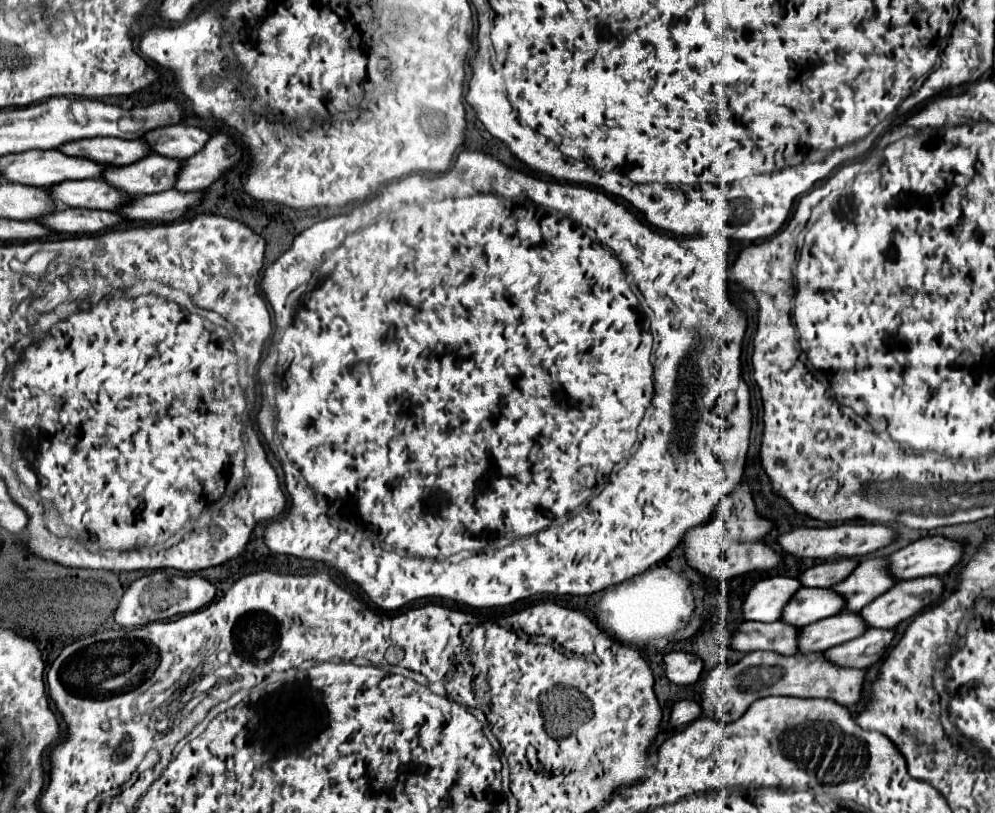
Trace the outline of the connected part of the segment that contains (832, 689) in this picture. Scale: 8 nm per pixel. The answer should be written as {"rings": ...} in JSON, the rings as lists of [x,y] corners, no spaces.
{"rings":[[[751,652],[741,658],[737,664],[731,664],[723,670],[711,670],[703,674],[705,694],[713,700],[715,718],[719,722],[737,720],[751,702],[763,696],[797,696],[797,698],[829,698],[837,704],[851,706],[859,702],[863,670],[837,668],[829,664],[821,652],[807,656],[779,656],[775,652]]]}

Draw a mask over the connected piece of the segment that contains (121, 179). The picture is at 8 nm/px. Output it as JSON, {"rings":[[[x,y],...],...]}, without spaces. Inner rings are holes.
{"rings":[[[147,154],[127,166],[105,166],[105,176],[101,180],[129,196],[141,196],[147,192],[157,194],[173,188],[177,168],[179,160]]]}

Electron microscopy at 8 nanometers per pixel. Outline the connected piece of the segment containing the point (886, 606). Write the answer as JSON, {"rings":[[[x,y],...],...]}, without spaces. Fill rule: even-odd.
{"rings":[[[935,576],[897,582],[885,594],[867,604],[859,616],[867,628],[891,630],[899,622],[915,616],[923,606],[935,602],[943,592],[943,582]]]}

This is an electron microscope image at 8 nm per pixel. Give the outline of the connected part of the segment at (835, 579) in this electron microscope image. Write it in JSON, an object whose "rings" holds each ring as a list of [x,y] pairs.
{"rings":[[[851,558],[829,560],[829,562],[807,568],[803,574],[797,576],[797,580],[801,582],[801,586],[829,588],[829,586],[835,586],[841,580],[845,580],[845,576],[849,576],[855,566],[857,566],[857,560],[851,560]]]}

